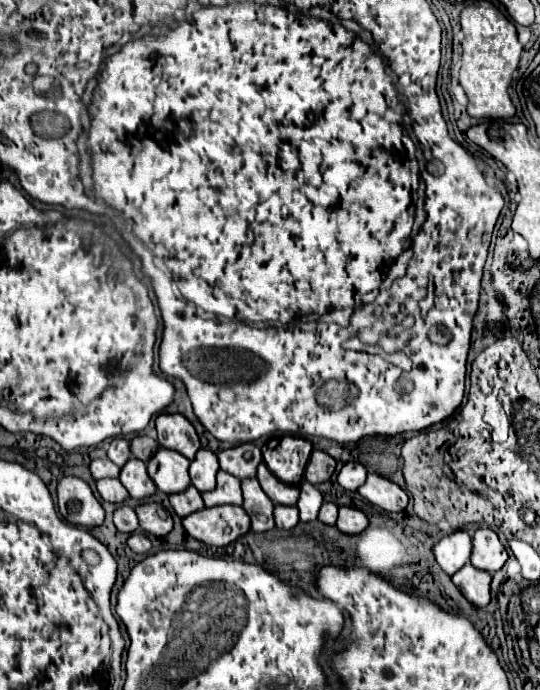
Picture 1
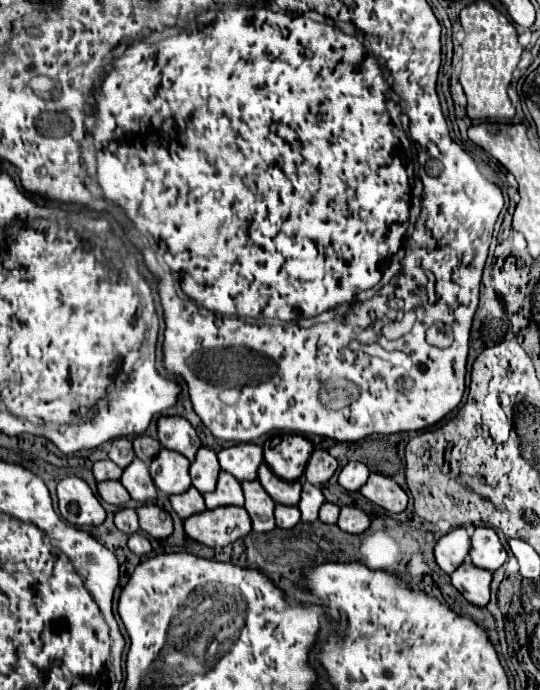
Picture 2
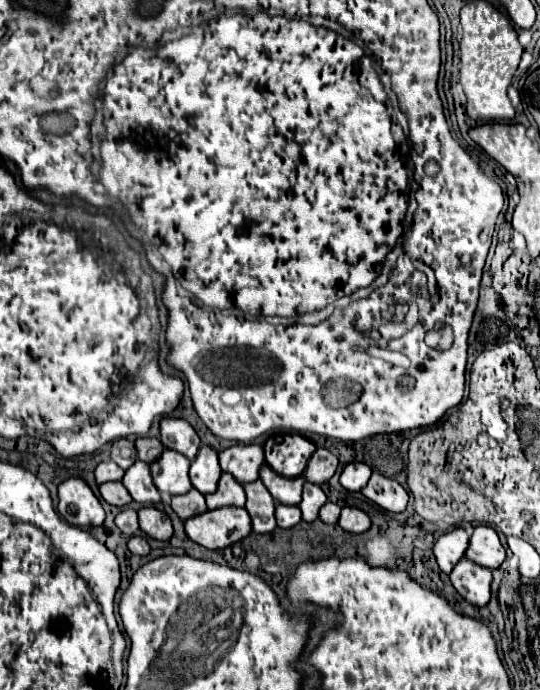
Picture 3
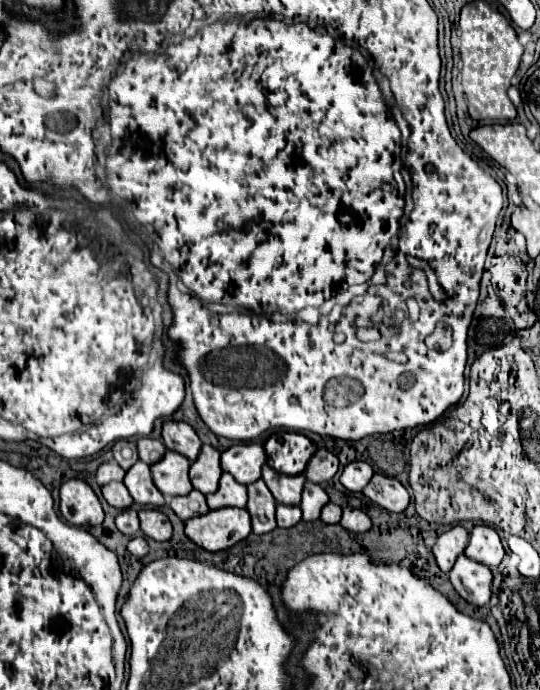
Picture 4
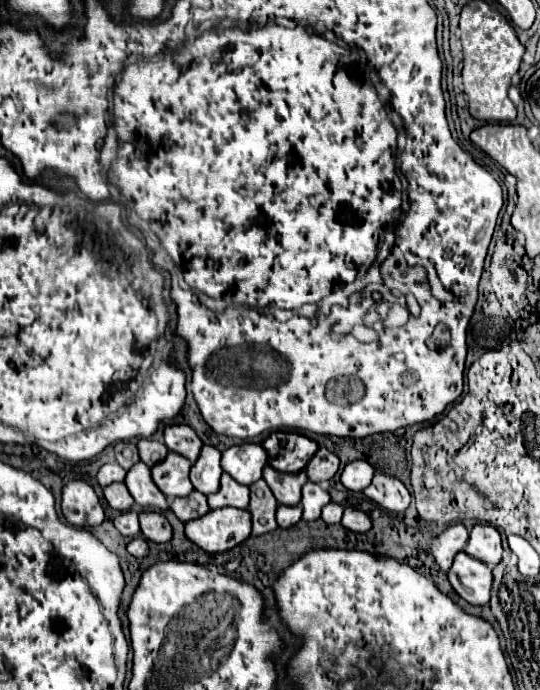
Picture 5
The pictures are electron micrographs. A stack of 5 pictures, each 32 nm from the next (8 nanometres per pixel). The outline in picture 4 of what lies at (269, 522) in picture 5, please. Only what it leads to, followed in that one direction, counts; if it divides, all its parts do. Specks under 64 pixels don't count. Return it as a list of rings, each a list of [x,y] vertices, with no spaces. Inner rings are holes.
[[[256,480],[256,482],[248,484],[246,488],[248,488],[246,510],[252,516],[252,532],[254,534],[272,532],[276,528],[276,518],[274,518],[276,502],[274,502],[270,490],[266,488],[266,484],[262,480]]]

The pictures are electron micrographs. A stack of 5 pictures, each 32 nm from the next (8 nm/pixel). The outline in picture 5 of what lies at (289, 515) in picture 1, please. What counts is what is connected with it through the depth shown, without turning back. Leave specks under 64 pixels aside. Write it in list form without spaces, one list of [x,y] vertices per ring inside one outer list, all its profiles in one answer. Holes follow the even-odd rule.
[[[278,506],[276,510],[276,520],[280,528],[290,528],[302,518],[302,508],[300,506]]]

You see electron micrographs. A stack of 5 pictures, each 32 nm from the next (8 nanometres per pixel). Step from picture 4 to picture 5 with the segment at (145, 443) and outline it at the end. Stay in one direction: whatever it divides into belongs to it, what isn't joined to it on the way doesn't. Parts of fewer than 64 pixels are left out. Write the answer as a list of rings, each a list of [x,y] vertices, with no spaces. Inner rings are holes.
[[[142,438],[138,440],[138,452],[140,452],[140,460],[148,466],[154,466],[158,462],[162,462],[168,454],[166,444],[158,442],[158,440],[150,440],[150,438]]]

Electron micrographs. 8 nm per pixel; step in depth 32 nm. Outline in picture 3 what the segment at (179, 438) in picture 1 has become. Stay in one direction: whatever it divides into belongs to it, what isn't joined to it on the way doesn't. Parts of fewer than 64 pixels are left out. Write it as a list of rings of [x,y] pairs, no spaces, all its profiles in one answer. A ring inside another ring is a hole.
[[[162,418],[160,420],[160,442],[164,448],[184,454],[188,460],[196,458],[200,438],[196,430],[184,418]]]

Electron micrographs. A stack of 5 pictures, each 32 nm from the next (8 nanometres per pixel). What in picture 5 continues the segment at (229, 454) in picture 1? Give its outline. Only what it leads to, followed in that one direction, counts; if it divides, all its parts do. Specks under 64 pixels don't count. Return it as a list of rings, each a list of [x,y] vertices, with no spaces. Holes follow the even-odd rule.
[[[260,444],[232,446],[222,454],[222,470],[246,486],[262,478],[262,468],[266,462],[268,454]]]

